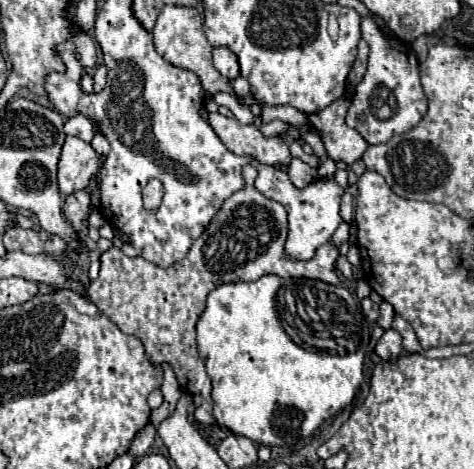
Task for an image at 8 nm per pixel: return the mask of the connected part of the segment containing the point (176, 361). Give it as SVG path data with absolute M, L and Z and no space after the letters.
M253 166L243 168L243 178L245 188L225 200L217 216L193 242L189 254L181 262L169 268L159 268L141 256L129 258L119 248L109 248L101 254L99 278L87 288L93 304L97 304L97 308L109 316L121 332L141 338L151 362L167 362L185 392L203 396L203 404L195 410L195 420L203 424L215 422L211 414L211 380L195 344L195 324L205 310L207 294L221 284L241 280L255 282L263 274L277 274L281 278L315 278L329 284L339 284L335 274L339 250L333 246L333 242L323 244L309 262L285 258L285 208L255 190L253 182L257 178L257 170Z

